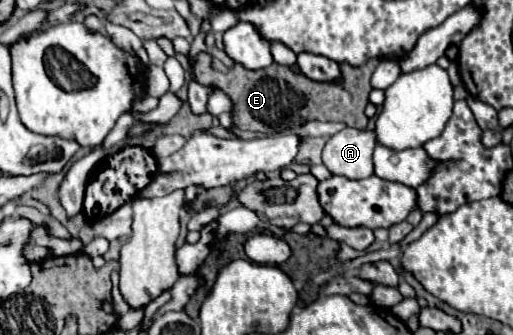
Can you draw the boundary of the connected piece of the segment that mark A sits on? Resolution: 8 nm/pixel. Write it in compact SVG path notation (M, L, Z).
M344 128L326 142L322 150L322 162L332 174L346 176L352 180L368 178L374 174L372 166L374 146L376 146L374 132Z

